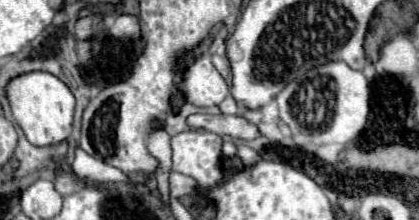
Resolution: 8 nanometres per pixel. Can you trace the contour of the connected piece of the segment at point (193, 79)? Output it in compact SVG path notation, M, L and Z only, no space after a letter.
M208 55L192 63L192 67L184 73L180 89L186 95L188 103L198 107L218 105L228 95L228 85L224 77L218 73L218 69L212 65Z

